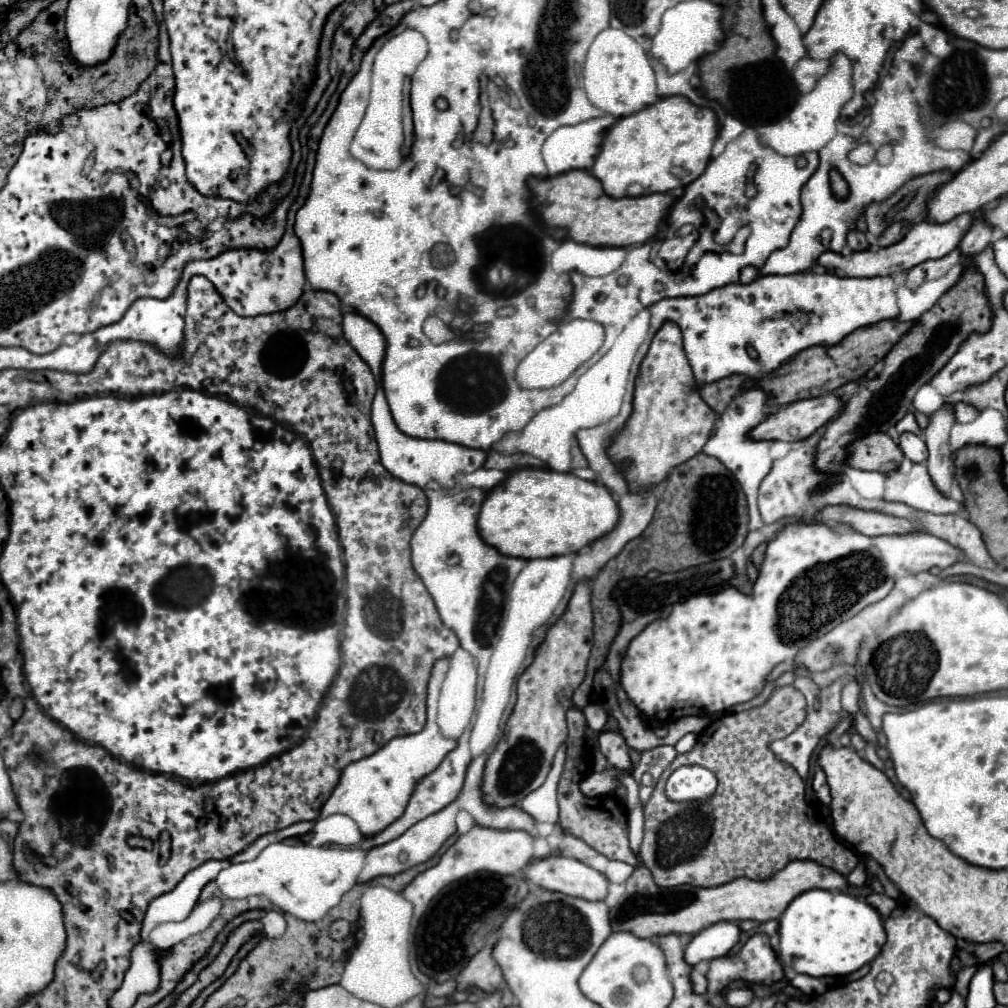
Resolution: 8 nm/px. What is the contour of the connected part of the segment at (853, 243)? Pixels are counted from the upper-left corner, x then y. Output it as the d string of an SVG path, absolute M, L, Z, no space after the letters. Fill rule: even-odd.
M852 229L852 231L848 233L848 247L850 247L852 251L866 251L870 245L868 245L868 239L866 239L866 235L864 235L862 231Z

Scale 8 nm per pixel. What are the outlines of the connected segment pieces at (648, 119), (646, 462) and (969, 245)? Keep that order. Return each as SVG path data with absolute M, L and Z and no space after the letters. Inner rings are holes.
M664 97L658 103L642 109L640 113L632 113L618 123L614 123L602 141L602 151L598 153L594 167L590 169L594 177L598 177L604 185L604 191L610 197L641 196L650 193L668 193L678 187L686 187L696 177L702 175L710 161L712 145L718 139L718 119L716 113L708 107L698 107L690 103L686 97ZM672 165L680 165L690 171L690 175L678 179L670 173Z
M664 323L654 335L648 355L640 365L634 393L634 413L626 427L614 437L608 455L616 465L622 465L624 459L630 459L630 465L626 467L626 479L630 489L638 491L662 483L672 467L700 453L712 433L714 421L716 413L702 401L698 393L698 385L684 355L682 333L678 325Z
M974 221L974 225L970 227L970 231L960 241L958 249L960 249L960 253L964 257L978 255L980 251L984 251L990 245L990 237L992 237L992 227L988 227L982 221Z

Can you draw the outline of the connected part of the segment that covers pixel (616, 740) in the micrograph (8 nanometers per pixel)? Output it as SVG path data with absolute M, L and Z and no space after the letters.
M616 731L600 733L600 749L606 755L610 765L616 765L618 769L624 769L624 771L630 773L628 747L626 747L626 741L620 733L616 733Z

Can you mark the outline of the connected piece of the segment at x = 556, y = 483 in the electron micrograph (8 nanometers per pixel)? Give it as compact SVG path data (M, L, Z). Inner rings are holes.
M528 467L528 469L510 471L510 475L490 491L480 511L478 529L484 541L488 541L488 545L496 545L500 553L510 557L536 559L536 557L554 557L554 555L568 555L580 551L584 545L610 533L616 527L618 517L620 517L618 503L604 485L596 481L584 481L572 473Z

